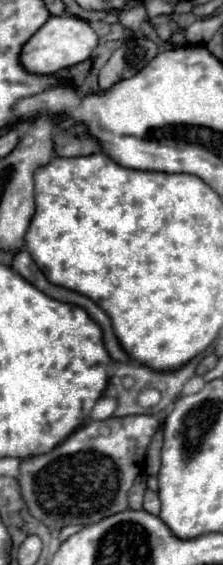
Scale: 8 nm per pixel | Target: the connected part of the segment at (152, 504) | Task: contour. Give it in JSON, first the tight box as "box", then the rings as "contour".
{"box":[143,488,161,514],"contour":[[[147,488],[145,490],[145,498],[143,498],[143,510],[147,510],[149,514],[157,514],[159,508],[161,508],[161,502],[159,502],[157,492],[153,492],[153,490]]]}

